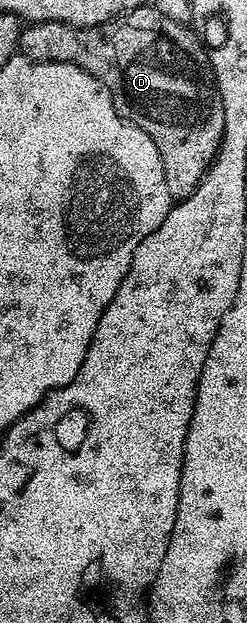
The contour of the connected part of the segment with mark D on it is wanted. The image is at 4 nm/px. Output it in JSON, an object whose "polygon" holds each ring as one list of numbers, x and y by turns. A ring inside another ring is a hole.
{"polygon":[[54,22,34,23,28,28,31,28,28,32,26,29,19,33,18,51,25,54,29,48,37,52,36,56,33,56,36,65,44,66,43,64,55,64,59,61,67,64,68,69,78,70,84,76,91,77,109,97,109,104,114,115,124,125,130,126,136,133,142,134,147,143,155,148,156,154,160,158,160,168,166,178,166,190,172,201,189,201,200,187,205,174,210,171,211,164,219,155,219,144,223,141,222,103,217,99,216,93,212,89,210,92,206,82,199,77,199,68,195,65,194,58,189,53,175,48,177,46,166,36,160,35,154,27,144,26,143,29,135,32,133,22,129,22,129,32,119,32,113,40,101,40,101,46,95,46,95,40,89,40,88,31,87,38,85,38,85,30,75,30,75,40,71,40,71,30],[186,140,212,140,212,144,207,148,207,153,203,156,203,161,198,162,199,156,195,152,188,153,183,148,167,149,175,148,178,144,185,143]]}

